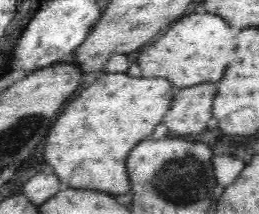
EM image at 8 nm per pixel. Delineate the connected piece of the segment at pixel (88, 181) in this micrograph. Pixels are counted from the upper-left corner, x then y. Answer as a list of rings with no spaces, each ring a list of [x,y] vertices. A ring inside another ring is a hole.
[[[103,74],[95,84],[83,90],[79,98],[63,110],[47,136],[45,160],[61,178],[61,190],[63,184],[67,184],[67,188],[85,190],[109,188],[113,196],[131,192],[125,160],[133,146],[149,138],[159,120],[165,118],[173,104],[173,94],[175,88],[169,80],[131,78],[125,74]]]

